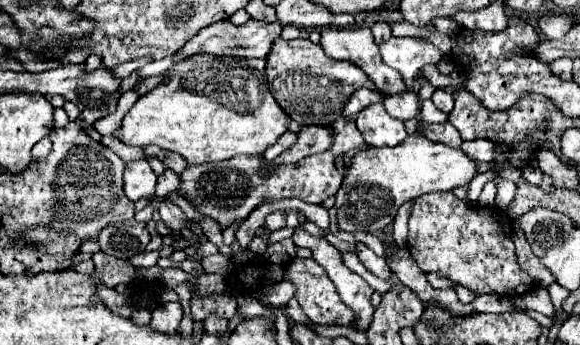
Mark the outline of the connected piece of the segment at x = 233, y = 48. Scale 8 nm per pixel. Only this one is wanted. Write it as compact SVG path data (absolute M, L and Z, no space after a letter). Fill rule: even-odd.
M228 19L226 21L218 21L218 23L212 23L204 29L198 31L196 37L192 37L192 41L188 41L184 45L184 49L180 49L180 53L174 55L174 63L180 63L192 55L202 55L202 53L208 53L208 55L214 55L214 57L266 57L268 55L268 49L272 45L272 41L280 35L282 31L282 25L280 23L266 23L266 21L260 21L260 19L248 19L244 25L234 25L230 23Z

